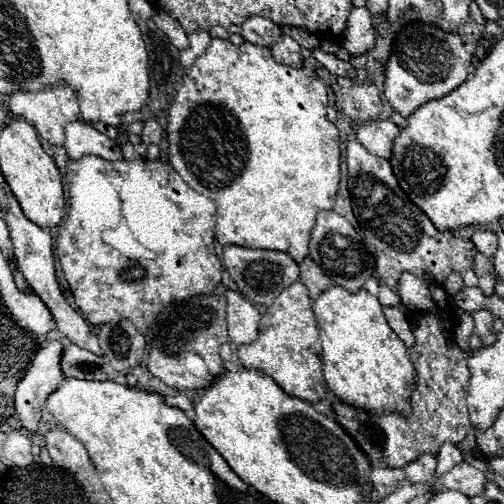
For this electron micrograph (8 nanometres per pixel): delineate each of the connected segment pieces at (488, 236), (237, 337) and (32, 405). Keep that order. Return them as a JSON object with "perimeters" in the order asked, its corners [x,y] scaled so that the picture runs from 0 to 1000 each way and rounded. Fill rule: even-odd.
{"perimeters":[[[[944,454],[938,468],[935,468],[935,476],[938,476],[942,492],[946,492],[954,504],[962,504],[962,508],[972,514],[978,510],[982,484],[986,484],[986,468],[982,468],[978,460]]],[[[450,575],[450,651],[462,683],[502,679],[514,663],[514,615],[494,603],[474,579]]],[[[121,679],[89,683],[73,698],[58,738],[34,762],[30,825],[58,857],[73,857],[97,778],[109,778],[129,758],[117,726],[117,706]]]]}

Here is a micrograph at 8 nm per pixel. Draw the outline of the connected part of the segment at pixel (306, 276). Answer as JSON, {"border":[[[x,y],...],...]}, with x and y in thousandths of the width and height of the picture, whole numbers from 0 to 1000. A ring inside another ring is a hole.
{"border":[[[605,512],[597,520],[597,552],[593,556],[613,571],[613,591],[617,595],[629,591],[657,563],[657,556],[637,540],[637,532],[625,528],[621,516],[613,516],[613,512]]]}

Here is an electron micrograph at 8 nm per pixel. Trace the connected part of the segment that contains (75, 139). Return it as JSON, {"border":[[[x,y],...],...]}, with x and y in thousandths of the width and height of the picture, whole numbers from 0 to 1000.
{"border":[[[149,238],[129,250],[129,298],[141,317],[153,317],[169,306],[188,306],[212,317],[232,317],[236,298],[220,274],[188,258],[177,242]]]}

